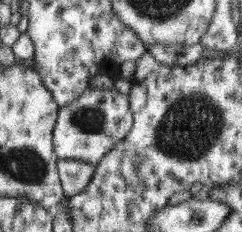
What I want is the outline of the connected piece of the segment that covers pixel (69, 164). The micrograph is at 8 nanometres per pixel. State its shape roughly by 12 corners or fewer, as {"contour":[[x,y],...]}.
{"contour":[[74,159],[58,160],[66,197],[81,195],[95,166]]}

